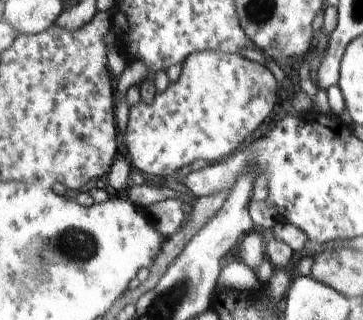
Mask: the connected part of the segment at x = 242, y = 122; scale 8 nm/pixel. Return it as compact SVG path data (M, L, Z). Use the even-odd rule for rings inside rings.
M219 50L191 53L189 56L186 56L185 60L183 60L182 71L177 82L169 84L167 89L161 93L156 92L151 102L140 100L129 108L128 123L123 136L125 136L125 144L127 146L127 152L129 152L130 164L134 172L134 177L137 179L141 177L168 179L173 172L179 170L179 168L183 168L183 166L187 167L187 164L216 163L217 161L226 159L229 155L235 154L237 148L239 148L241 144L243 145L245 140L259 128L259 125L263 120L271 114L273 108L275 108L277 100L276 93L277 80L265 65L247 60L246 58L239 56L239 54L223 54L222 52L219 52Z

